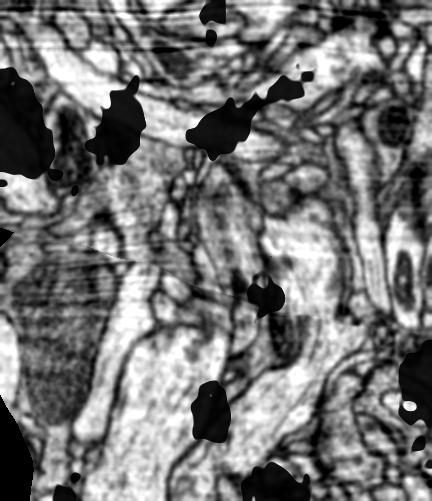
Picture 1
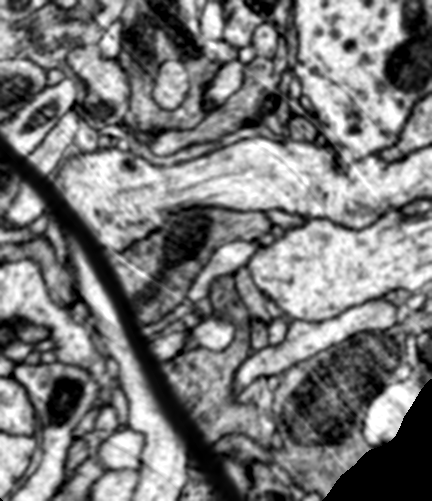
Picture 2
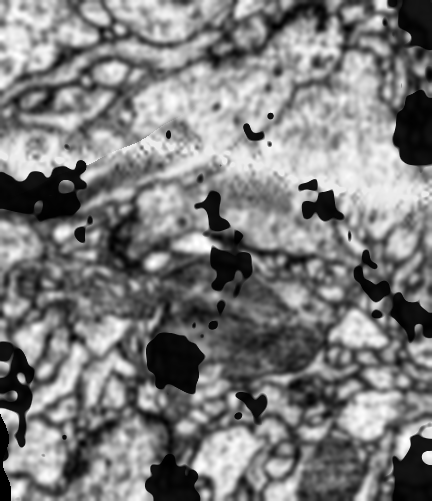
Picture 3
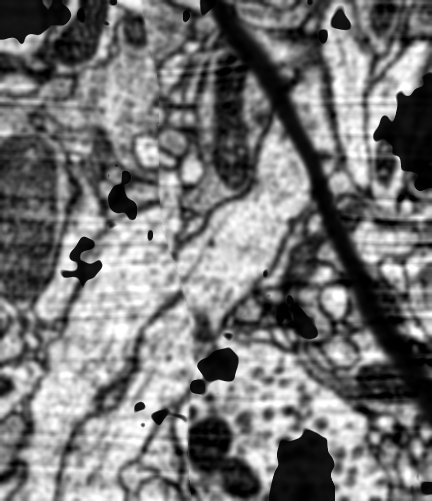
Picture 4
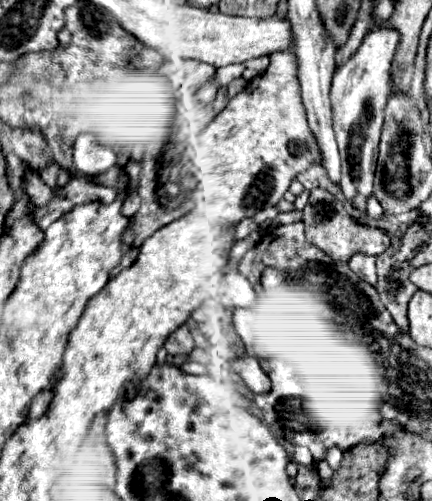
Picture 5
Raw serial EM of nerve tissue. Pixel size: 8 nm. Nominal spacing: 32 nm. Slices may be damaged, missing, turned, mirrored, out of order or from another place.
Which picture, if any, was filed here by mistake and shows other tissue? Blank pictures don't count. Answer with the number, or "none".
3

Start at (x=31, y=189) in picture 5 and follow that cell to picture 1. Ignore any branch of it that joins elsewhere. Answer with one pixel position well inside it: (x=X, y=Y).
(x=167, y=313)

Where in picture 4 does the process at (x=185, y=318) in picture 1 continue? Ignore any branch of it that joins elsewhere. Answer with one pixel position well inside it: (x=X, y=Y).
(x=141, y=191)

